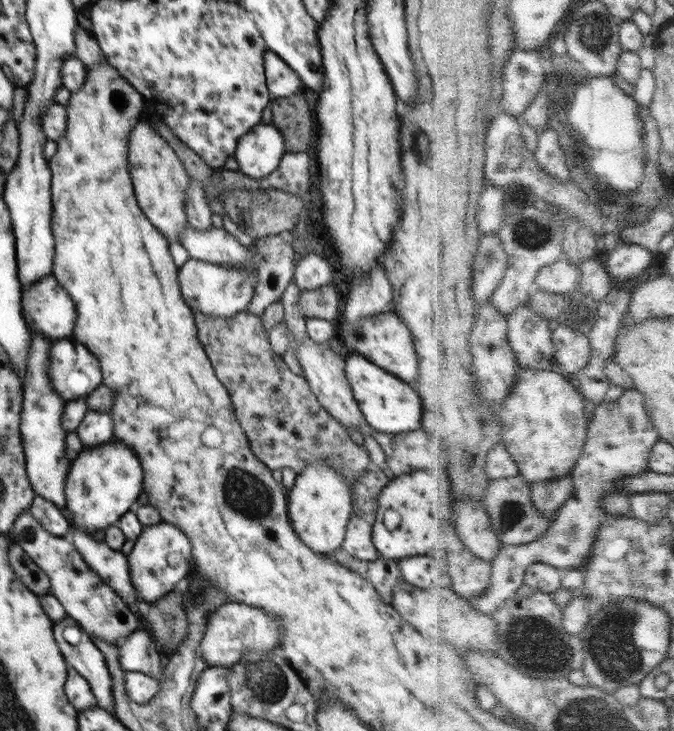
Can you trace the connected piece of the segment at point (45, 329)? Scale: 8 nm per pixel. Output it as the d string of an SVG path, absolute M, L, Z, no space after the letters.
M44 276L38 282L28 283L21 294L23 317L31 328L52 340L72 338L76 322L76 305L54 276Z

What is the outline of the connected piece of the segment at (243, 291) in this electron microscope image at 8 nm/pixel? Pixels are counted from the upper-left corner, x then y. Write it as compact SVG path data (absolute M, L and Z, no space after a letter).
M248 247L250 260L246 266L230 268L210 262L188 260L178 272L178 280L181 288L182 298L188 304L188 308L194 314L206 314L214 317L235 317L240 312L248 309L250 302L254 299L255 286L257 285L258 267L260 267L260 256L256 254L256 248Z

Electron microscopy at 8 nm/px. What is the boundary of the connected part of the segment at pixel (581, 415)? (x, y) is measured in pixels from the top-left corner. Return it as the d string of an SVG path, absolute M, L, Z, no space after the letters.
M523 368L512 391L510 400L497 409L497 417L503 426L504 442L520 465L521 474L528 476L529 482L546 482L562 478L574 472L587 448L590 418L586 416L586 396L570 382L566 373L557 374L545 368Z

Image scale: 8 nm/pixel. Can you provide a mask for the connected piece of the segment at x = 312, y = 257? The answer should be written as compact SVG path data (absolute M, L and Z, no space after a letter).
M307 252L296 261L293 282L301 290L312 290L336 281L337 275L323 257Z

